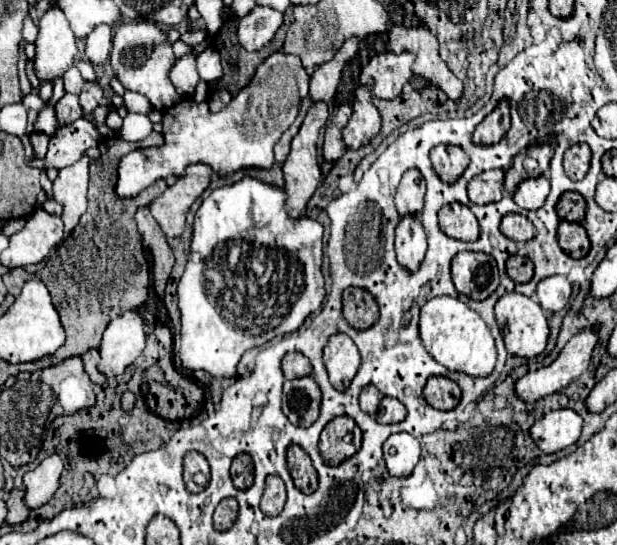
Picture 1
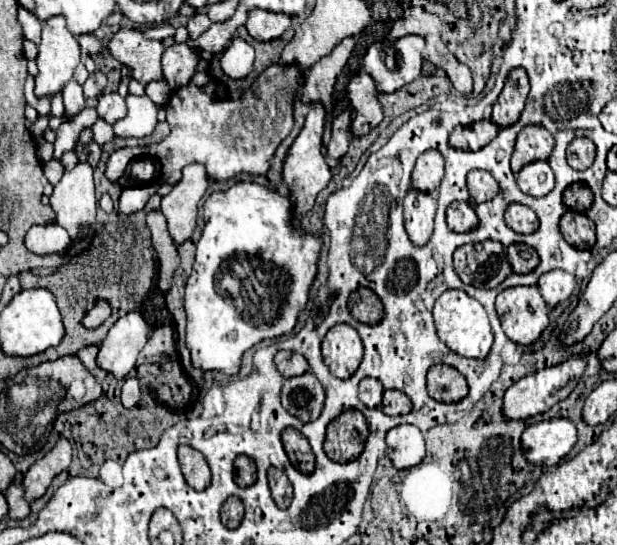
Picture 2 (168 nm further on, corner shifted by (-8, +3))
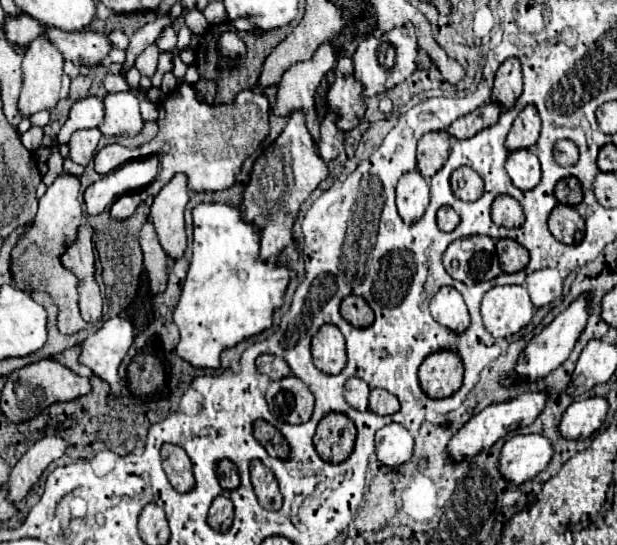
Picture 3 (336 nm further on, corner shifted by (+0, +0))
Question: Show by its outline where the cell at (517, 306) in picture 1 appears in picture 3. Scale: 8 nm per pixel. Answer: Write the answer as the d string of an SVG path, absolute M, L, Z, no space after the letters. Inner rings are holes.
M493 286L481 302L483 326L495 338L507 338L525 328L533 318L533 310L525 286Z

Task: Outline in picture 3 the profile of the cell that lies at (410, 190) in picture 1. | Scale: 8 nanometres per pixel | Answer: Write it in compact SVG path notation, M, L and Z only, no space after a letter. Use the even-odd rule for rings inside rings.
M427 132L417 144L417 170L431 178L449 158L451 136L449 132Z

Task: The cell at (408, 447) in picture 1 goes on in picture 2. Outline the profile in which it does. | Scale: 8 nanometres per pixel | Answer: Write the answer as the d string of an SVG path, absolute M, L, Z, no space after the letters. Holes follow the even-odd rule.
M399 425L387 433L387 453L397 469L409 469L425 459L425 439L419 427Z

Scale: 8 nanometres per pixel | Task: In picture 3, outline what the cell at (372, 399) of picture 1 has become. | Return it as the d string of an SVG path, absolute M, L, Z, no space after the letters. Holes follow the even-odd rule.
M349 378L345 382L345 390L343 396L347 400L349 406L353 406L355 410L367 410L367 398L369 398L369 386L367 382L363 382L361 378Z

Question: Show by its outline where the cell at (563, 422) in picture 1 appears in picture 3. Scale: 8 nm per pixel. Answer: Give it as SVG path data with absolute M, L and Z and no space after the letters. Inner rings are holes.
M541 434L513 436L505 442L499 456L499 472L511 484L523 484L537 476L553 456L551 442Z

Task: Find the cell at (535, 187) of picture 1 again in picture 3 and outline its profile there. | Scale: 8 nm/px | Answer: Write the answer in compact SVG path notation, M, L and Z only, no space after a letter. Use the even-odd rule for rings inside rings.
M521 148L521 150L513 150L509 152L507 156L507 162L505 162L505 170L509 174L509 178L513 180L513 184L521 190L531 190L539 184L541 180L541 166L539 166L539 160L537 156L527 150L527 148Z

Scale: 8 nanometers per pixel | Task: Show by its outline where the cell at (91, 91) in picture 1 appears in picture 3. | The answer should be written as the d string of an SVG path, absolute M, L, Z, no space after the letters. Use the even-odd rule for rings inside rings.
M77 76L75 80L71 80L69 98L71 100L81 100L81 98L89 96L89 88L91 88L91 78L89 76Z

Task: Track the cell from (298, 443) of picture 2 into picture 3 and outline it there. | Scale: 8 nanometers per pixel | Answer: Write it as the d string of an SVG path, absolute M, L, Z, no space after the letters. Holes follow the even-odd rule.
M257 420L253 422L253 434L257 438L257 442L271 454L271 456L277 456L277 458L287 458L289 456L289 448L281 436L281 432L267 424L265 420Z

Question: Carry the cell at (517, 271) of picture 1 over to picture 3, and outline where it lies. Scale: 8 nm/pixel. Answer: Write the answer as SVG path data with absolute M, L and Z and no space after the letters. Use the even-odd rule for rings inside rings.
M511 238L497 240L497 254L503 272L519 272L529 262L529 252Z

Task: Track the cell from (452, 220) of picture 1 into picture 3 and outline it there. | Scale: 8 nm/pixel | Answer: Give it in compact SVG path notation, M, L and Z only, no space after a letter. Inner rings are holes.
M441 206L441 208L437 210L437 224L439 224L439 228L441 228L443 232L451 232L451 230L457 228L459 216L455 214L455 210L453 210L451 206Z

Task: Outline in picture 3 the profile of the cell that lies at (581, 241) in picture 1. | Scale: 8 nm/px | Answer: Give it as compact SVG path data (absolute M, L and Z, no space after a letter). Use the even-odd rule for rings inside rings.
M557 204L549 216L549 230L557 240L565 244L577 244L585 234L585 222L575 206Z

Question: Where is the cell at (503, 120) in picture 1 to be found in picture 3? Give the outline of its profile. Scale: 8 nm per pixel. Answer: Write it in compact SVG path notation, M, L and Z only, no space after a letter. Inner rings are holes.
M509 58L505 60L505 64L501 64L501 68L495 74L495 86L491 98L499 102L503 108L511 108L519 98L521 88L523 88L521 64L517 58Z

